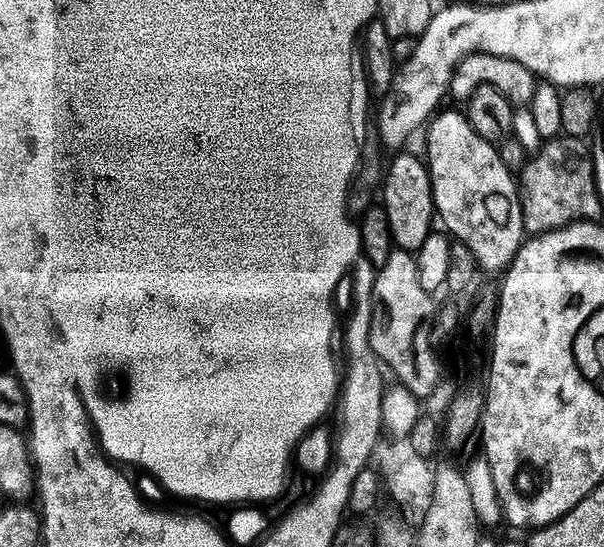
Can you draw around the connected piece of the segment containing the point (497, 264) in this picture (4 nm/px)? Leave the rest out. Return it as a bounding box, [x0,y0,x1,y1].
[427,110,526,272]

